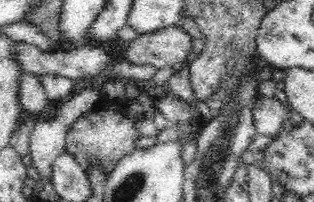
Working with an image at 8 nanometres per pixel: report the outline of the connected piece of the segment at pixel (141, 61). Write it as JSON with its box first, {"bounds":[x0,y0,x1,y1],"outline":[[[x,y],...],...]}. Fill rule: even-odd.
{"bounds":[123,24,192,70],"outline":[[[178,24],[139,35],[129,42],[123,58],[132,64],[162,70],[190,58],[191,50],[192,39]]]}

